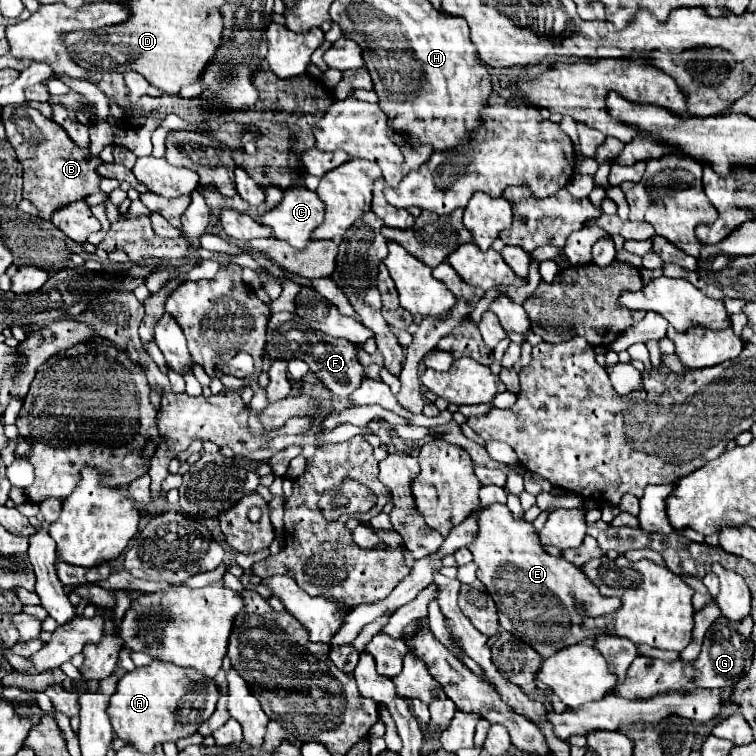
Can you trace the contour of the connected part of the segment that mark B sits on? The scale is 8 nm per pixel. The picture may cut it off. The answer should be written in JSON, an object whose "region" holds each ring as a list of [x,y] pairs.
{"region":[[[24,104],[6,106],[6,120],[2,122],[8,142],[14,146],[16,156],[24,168],[24,198],[40,210],[42,220],[50,220],[56,208],[98,192],[100,176],[96,174],[96,168],[102,164],[102,160],[94,158],[88,148],[74,146],[66,130],[62,130],[62,126],[58,126],[54,120]]]}

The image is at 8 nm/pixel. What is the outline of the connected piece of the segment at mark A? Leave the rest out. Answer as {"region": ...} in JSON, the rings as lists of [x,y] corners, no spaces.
{"region":[[[154,660],[146,668],[136,668],[120,678],[116,694],[110,696],[108,716],[114,734],[142,754],[152,754],[158,744],[176,742],[198,732],[198,726],[208,720],[218,702],[214,680],[190,668],[178,668],[170,662]]]}

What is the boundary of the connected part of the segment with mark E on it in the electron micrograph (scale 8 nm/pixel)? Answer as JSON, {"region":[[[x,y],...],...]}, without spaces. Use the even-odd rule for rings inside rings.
{"region":[[[490,504],[476,510],[474,516],[478,532],[468,550],[478,566],[478,580],[496,602],[500,626],[528,642],[544,658],[596,634],[580,628],[580,616],[574,610],[576,602],[584,604],[590,616],[602,616],[620,608],[618,598],[602,598],[598,588],[574,564],[550,556],[540,546],[534,524],[526,522],[526,518],[514,518],[506,504]]]}

